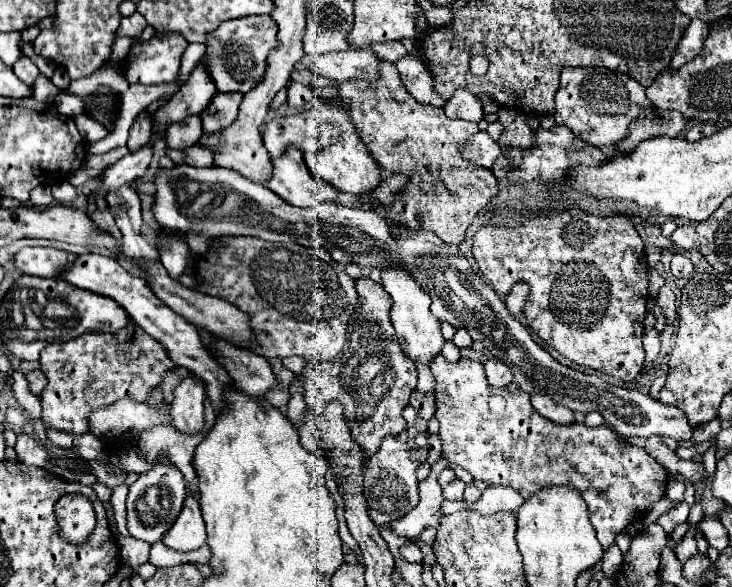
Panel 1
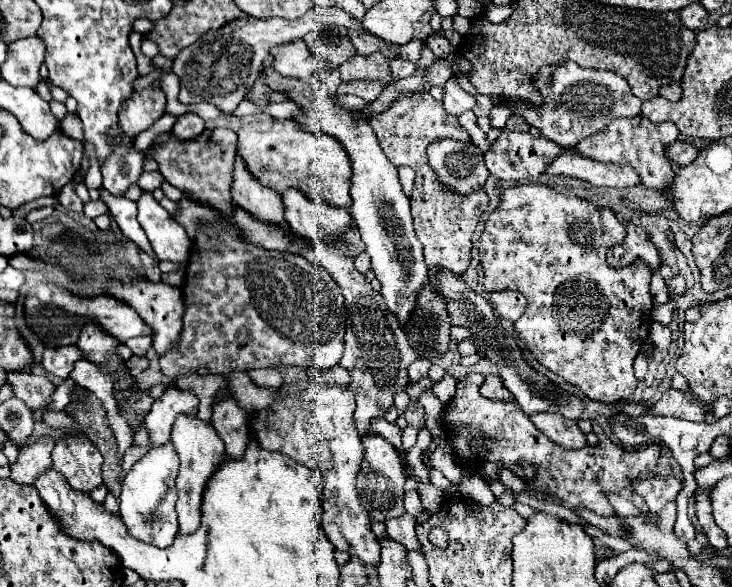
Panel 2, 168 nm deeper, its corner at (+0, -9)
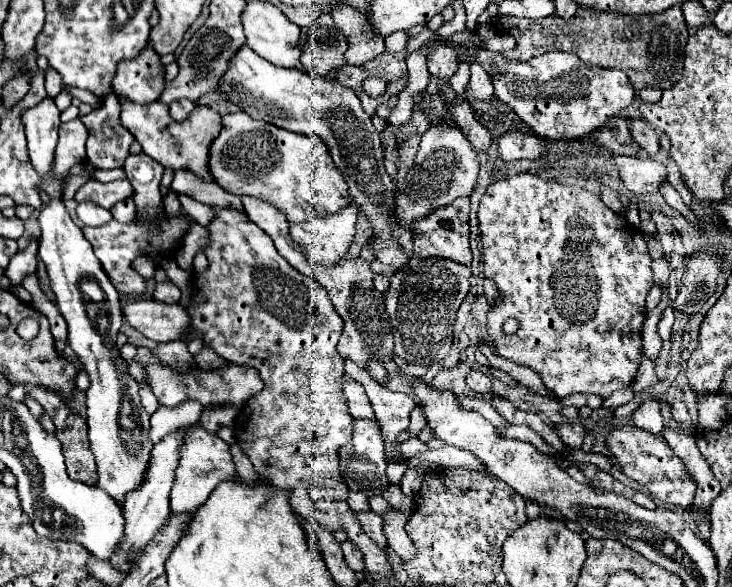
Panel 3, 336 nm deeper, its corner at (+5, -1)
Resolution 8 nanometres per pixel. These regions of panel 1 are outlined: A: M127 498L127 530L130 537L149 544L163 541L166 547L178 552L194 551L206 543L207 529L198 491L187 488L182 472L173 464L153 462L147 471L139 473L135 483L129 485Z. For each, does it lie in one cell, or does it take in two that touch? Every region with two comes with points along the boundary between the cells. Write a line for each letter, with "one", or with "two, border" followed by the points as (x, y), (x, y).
A: two, border (188, 489), (183, 499), (181, 510), (161, 538), (162, 540)

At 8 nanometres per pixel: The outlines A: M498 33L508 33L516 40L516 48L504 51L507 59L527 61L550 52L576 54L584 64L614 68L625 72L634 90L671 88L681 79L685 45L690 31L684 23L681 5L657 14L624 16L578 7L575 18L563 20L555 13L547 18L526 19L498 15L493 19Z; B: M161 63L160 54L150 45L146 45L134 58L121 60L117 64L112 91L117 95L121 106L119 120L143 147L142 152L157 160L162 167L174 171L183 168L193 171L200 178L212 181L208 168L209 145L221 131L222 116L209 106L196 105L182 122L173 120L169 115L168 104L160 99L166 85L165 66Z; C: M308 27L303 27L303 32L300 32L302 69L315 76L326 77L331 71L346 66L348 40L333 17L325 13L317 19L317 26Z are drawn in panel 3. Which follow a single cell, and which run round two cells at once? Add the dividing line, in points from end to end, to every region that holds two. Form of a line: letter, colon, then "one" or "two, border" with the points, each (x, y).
A: one
B: two, border (117, 97), (127, 97), (136, 103), (148, 103), (159, 99)
C: one

